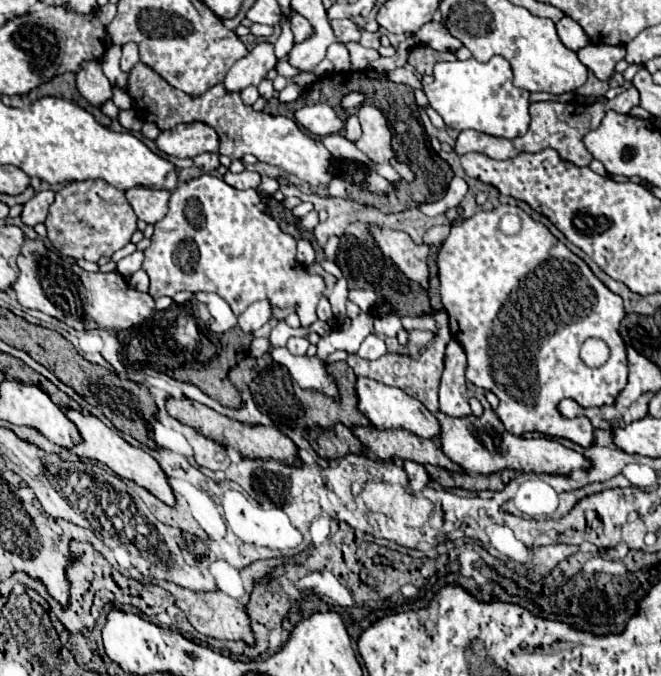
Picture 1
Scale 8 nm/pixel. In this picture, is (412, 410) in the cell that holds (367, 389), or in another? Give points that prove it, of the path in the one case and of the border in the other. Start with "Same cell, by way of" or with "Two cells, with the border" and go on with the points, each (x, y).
Same cell, by way of (386, 403)

